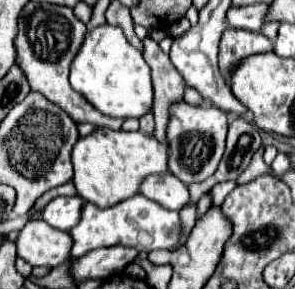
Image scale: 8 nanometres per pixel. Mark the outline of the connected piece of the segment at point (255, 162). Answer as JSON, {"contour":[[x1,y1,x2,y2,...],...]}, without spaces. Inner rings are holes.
{"contour":[[263,148,259,150,259,152,255,152,255,156,253,156,253,160,251,160,251,164,249,164,249,168,241,174,241,178,237,178,237,186,241,186,241,184,247,184,247,182,251,182,251,180,255,180,257,176,263,176,264,174,271,174,272,170,263,162]]}

